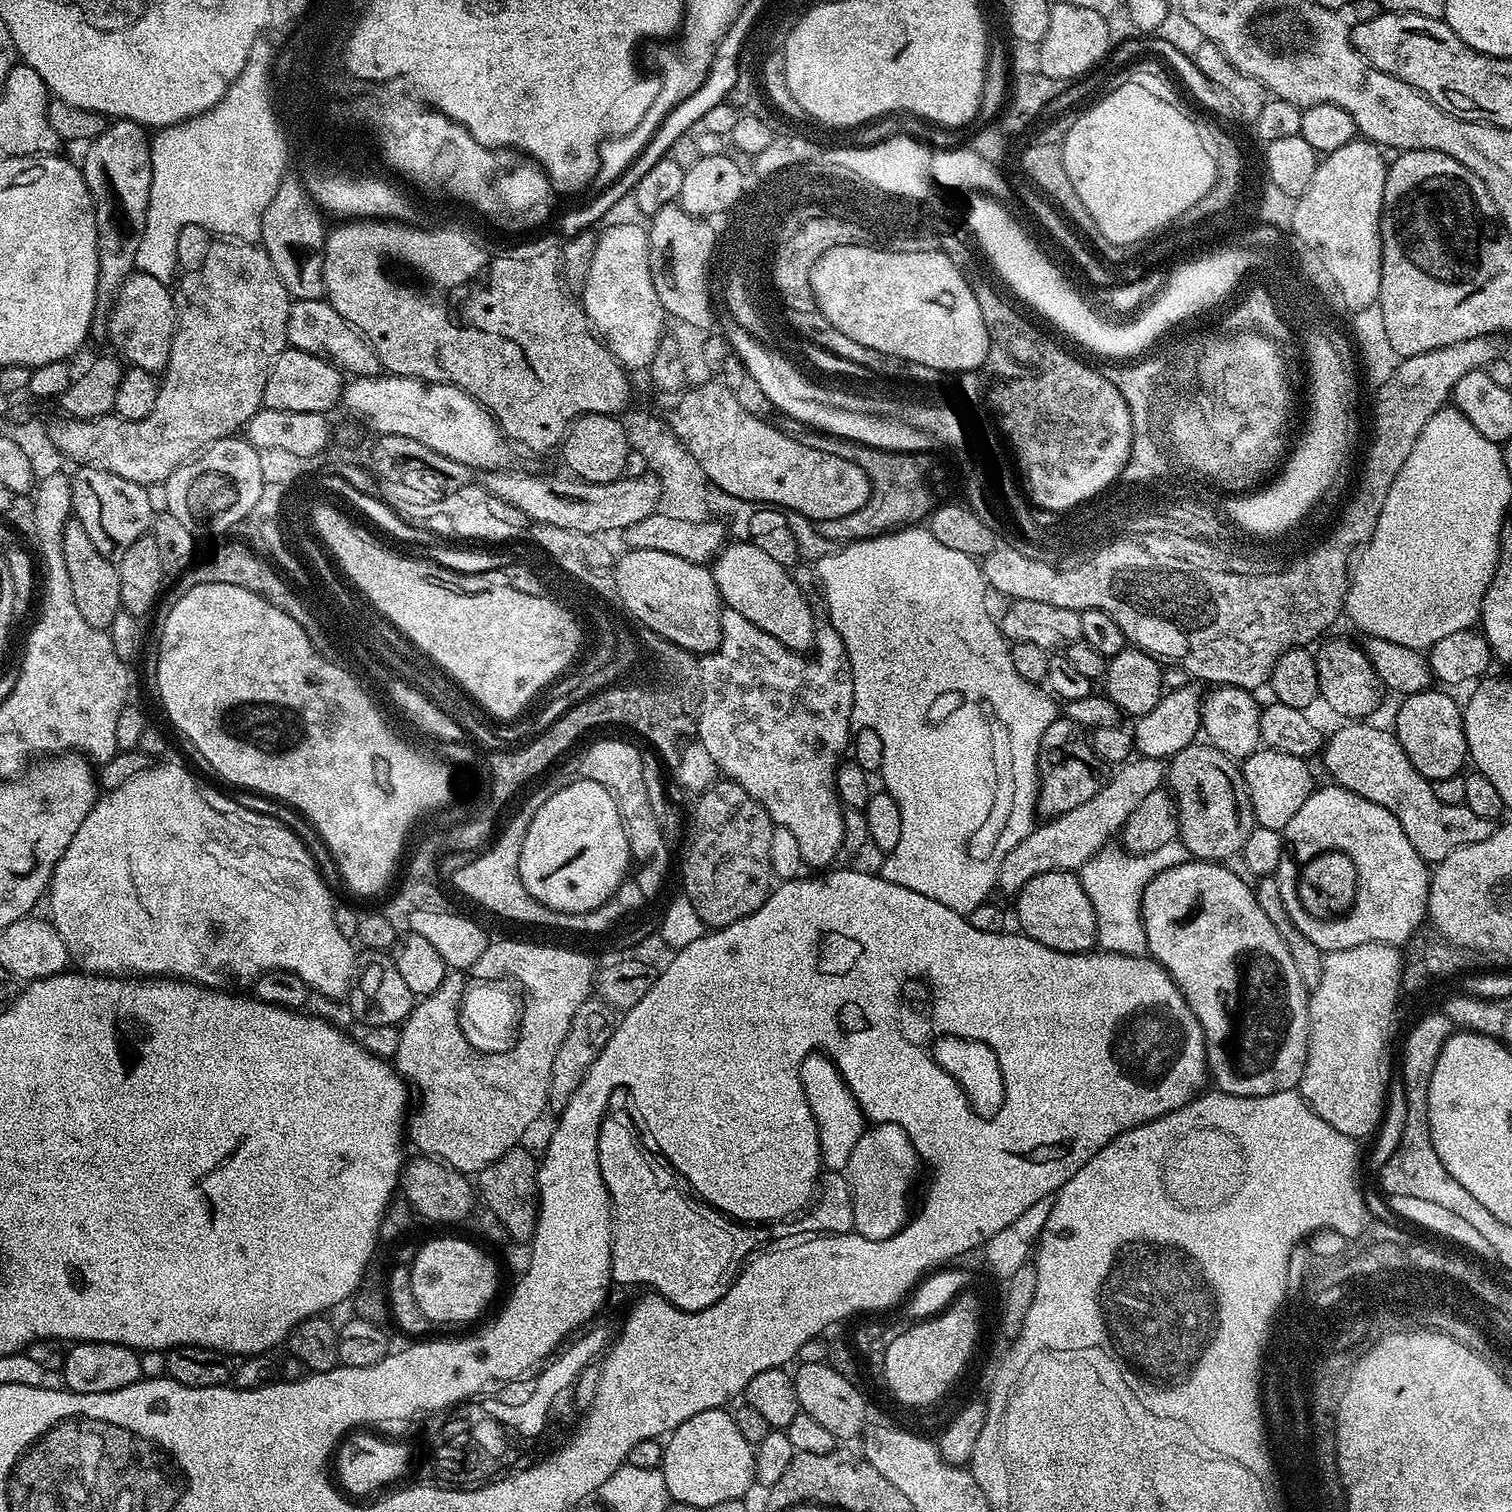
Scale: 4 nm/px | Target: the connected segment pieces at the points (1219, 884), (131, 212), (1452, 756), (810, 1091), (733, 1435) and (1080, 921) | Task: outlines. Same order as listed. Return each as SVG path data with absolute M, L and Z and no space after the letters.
M1185 862L1159 872L1155 878L1144 888L1142 901L1142 915L1146 942L1148 943L1147 955L1161 964L1172 976L1184 999L1188 1001L1191 1015L1196 1016L1195 1023L1204 1031L1204 1045L1208 1055L1208 1070L1210 1080L1219 1091L1227 1096L1269 1096L1275 1092L1290 1092L1299 1085L1304 1077L1304 1067L1308 1057L1308 1002L1309 989L1304 987L1298 970L1294 970L1294 961L1290 959L1290 950L1286 950L1286 942L1282 942L1282 934L1274 930L1274 922L1266 918L1262 906L1258 906L1258 898L1253 885L1245 877L1232 871L1231 867L1220 862Z
M113 119L108 128L98 139L91 141L84 152L82 171L84 181L92 195L92 204L96 207L96 249L98 250L98 274L96 275L96 312L92 315L91 335L108 335L108 314L116 300L120 288L136 268L138 242L142 230L146 230L146 210L150 202L152 185L152 150L150 136L145 125L135 124L132 120Z
M1425 690L1399 701L1401 704L1396 712L1394 735L1406 758L1410 758L1414 770L1418 770L1418 774L1422 774L1427 780L1435 782L1461 775L1465 771L1464 763L1467 765L1470 757L1461 705L1456 705L1455 698L1444 692L1432 691Z
M813 1050L802 1062L800 1081L808 1095L816 1116L816 1129L820 1135L820 1158L825 1169L842 1170L850 1162L850 1154L866 1130L866 1117L848 1083L840 1077L840 1071L827 1055Z
M711 1408L672 1429L664 1444L662 1471L673 1501L706 1510L714 1502L747 1497L748 1487L753 1487L756 1479L756 1453L753 1444L742 1438L732 1412Z
M1075 871L1038 874L1014 896L1019 931L1059 952L1091 952L1097 947L1096 915Z

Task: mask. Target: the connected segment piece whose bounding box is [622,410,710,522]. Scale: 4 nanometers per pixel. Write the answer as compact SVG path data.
M628 410L623 413L622 423L631 451L642 454L653 475L660 479L660 507L662 514L670 518L679 518L686 522L702 522L709 519L708 489L710 481L708 475L702 470L702 466L686 450L683 442L673 434L671 427L664 424L656 416L648 412L632 412Z

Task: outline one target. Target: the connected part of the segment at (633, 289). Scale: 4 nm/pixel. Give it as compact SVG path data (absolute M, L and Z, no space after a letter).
M612 224L599 233L596 248L588 263L588 270L582 277L584 296L582 303L589 325L598 333L601 340L612 351L612 357L623 364L625 369L647 369L660 343L665 339L664 320L666 313L656 292L652 261L649 249L649 229L643 224Z

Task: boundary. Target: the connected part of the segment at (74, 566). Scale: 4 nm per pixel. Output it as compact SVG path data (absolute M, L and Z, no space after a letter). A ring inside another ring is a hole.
M75 518L68 519L64 527L62 558L66 562L66 574L70 574L70 590L74 590L78 614L82 614L82 618L86 618L92 628L108 630L115 615L122 610L116 564L98 554L94 542L90 542L90 534L86 534L84 527Z

